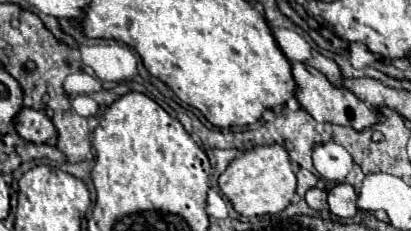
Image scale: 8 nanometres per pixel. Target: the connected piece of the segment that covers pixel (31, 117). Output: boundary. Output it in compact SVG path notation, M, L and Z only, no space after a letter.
M22 108L16 116L16 130L24 140L34 144L44 144L56 138L56 128L44 110Z

